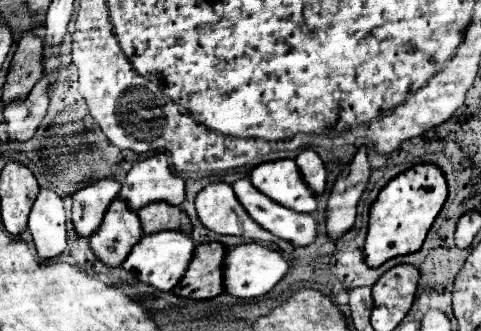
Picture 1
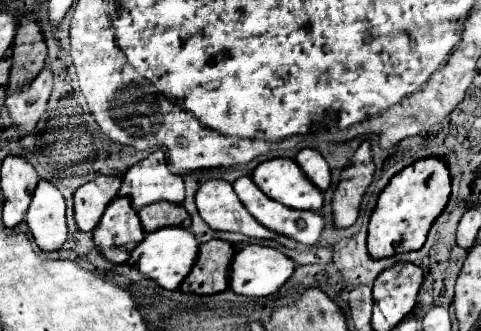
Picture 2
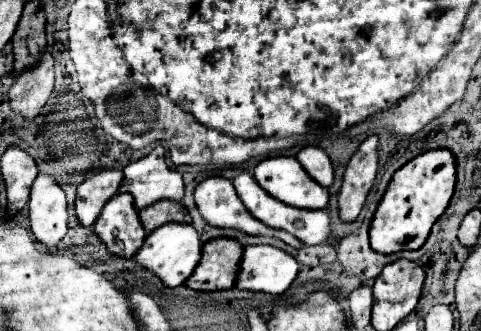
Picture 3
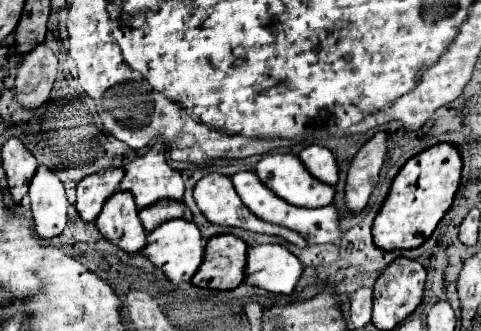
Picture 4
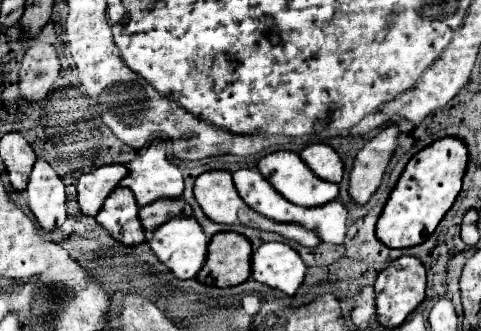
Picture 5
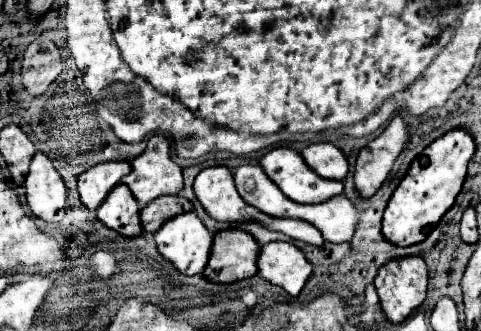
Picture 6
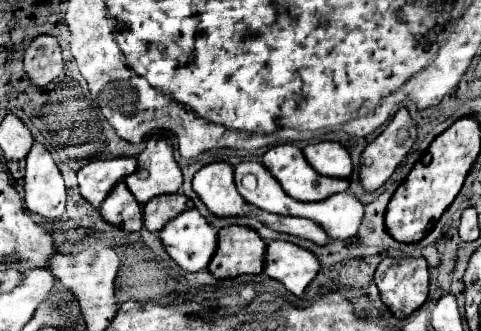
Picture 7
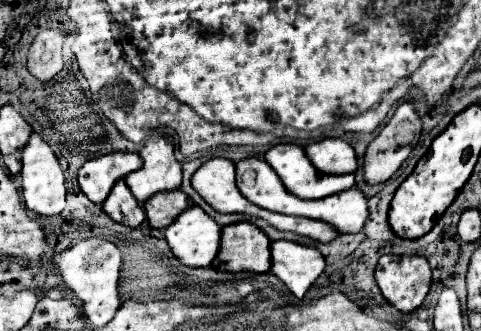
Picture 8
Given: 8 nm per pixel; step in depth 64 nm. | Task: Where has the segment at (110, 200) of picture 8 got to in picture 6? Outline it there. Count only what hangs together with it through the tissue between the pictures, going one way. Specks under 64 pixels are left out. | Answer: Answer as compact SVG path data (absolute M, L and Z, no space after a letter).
M118 184L96 210L96 214L102 224L122 236L138 236L142 232L140 206L126 184Z

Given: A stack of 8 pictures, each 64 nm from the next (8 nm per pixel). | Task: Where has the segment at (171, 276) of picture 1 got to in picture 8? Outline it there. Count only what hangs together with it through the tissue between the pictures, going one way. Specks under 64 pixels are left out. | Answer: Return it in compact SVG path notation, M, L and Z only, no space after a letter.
M200 206L186 208L168 228L166 242L178 260L190 268L210 266L220 250L222 226Z

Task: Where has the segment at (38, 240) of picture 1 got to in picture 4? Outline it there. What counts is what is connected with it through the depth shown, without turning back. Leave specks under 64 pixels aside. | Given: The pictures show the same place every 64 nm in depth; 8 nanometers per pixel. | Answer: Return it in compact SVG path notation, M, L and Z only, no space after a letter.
M38 166L28 196L32 200L32 216L36 224L36 234L40 238L52 238L62 234L66 226L66 208L68 200L64 186L54 170Z

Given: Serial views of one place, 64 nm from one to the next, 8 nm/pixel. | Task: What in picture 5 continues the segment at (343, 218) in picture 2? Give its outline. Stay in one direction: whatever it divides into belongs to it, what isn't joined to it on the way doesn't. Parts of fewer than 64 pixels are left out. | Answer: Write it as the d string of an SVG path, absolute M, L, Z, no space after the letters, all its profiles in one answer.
M390 124L378 136L368 140L364 148L358 152L354 168L350 172L350 196L358 204L366 204L380 186L382 176L392 160L392 154L398 148L398 138L398 124Z

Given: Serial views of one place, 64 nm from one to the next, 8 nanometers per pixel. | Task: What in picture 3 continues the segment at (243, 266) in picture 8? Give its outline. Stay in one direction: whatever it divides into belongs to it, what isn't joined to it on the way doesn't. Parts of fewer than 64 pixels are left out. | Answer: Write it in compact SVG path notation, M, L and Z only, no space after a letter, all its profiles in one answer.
M214 238L204 244L196 272L186 280L194 290L230 290L236 286L244 246L234 238Z

